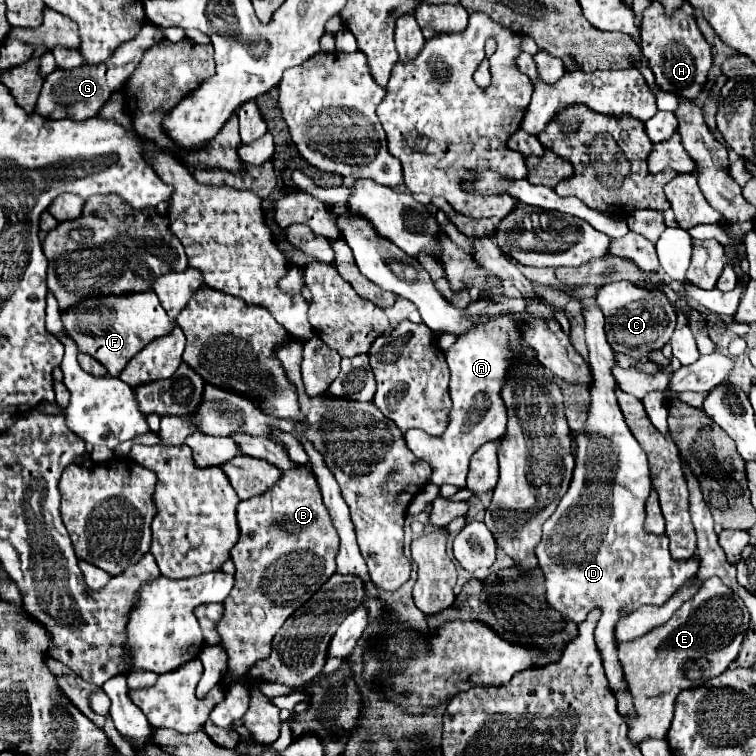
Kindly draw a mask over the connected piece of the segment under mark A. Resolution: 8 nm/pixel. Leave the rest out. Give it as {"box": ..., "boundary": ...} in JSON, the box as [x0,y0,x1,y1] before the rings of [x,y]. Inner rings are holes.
{"box":[338,214,536,488],"boundary":[[[344,214],[340,216],[338,226],[342,230],[342,238],[354,252],[360,272],[368,280],[378,284],[382,290],[390,290],[396,296],[412,300],[422,316],[422,322],[432,332],[448,332],[456,336],[454,346],[446,352],[446,362],[450,368],[450,398],[454,402],[446,432],[434,438],[426,432],[408,430],[404,438],[408,448],[420,460],[426,460],[432,466],[432,484],[454,484],[458,488],[464,488],[470,456],[482,444],[502,438],[506,434],[508,416],[506,404],[502,402],[502,386],[506,386],[514,362],[536,362],[534,350],[522,344],[522,330],[526,328],[526,324],[514,314],[492,316],[488,320],[472,322],[466,314],[468,308],[460,308],[446,300],[436,290],[430,274],[422,268],[422,264],[416,258],[402,254],[402,250],[398,250],[398,246],[394,246],[386,238],[380,238],[366,220]]]}

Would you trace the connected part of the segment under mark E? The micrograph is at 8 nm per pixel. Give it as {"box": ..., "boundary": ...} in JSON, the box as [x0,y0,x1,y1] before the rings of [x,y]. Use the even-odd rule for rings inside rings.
{"box":[618,576,750,744],"boundary":[[[716,576],[708,578],[704,586],[684,602],[670,622],[654,628],[646,638],[638,638],[618,646],[618,658],[624,670],[624,680],[630,696],[634,698],[634,718],[624,718],[628,726],[628,738],[632,744],[640,744],[646,738],[666,738],[674,716],[676,696],[692,686],[702,684],[706,678],[722,674],[732,660],[738,658],[740,644],[750,628],[750,614],[744,602]],[[692,666],[702,674],[702,680],[690,680],[686,672]]]}

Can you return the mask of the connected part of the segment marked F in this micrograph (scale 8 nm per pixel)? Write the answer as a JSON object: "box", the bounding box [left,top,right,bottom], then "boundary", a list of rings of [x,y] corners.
{"box":[66,290,174,376],"boundary":[[[152,290],[108,298],[106,316],[94,316],[94,318],[90,316],[88,320],[90,320],[88,326],[92,328],[92,332],[82,332],[78,328],[68,328],[66,332],[74,338],[80,352],[86,352],[92,358],[96,358],[100,364],[104,364],[108,374],[114,374],[114,376],[120,374],[124,366],[128,364],[128,360],[136,352],[140,352],[152,338],[168,334],[174,326],[174,322],[168,318],[168,314],[158,302],[158,296]]]}

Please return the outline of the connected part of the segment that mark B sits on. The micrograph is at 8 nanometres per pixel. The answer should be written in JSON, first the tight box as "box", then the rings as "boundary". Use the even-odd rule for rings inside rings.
{"box":[218,470,340,676],"boundary":[[[308,470],[284,472],[280,482],[272,490],[240,502],[238,528],[240,538],[230,552],[230,558],[236,566],[236,584],[230,596],[224,600],[224,616],[218,624],[218,634],[222,638],[222,648],[228,654],[230,672],[234,676],[244,676],[258,660],[270,656],[270,642],[278,628],[284,624],[284,620],[306,600],[310,600],[336,572],[334,558],[338,554],[340,538],[322,502],[318,482]]]}

